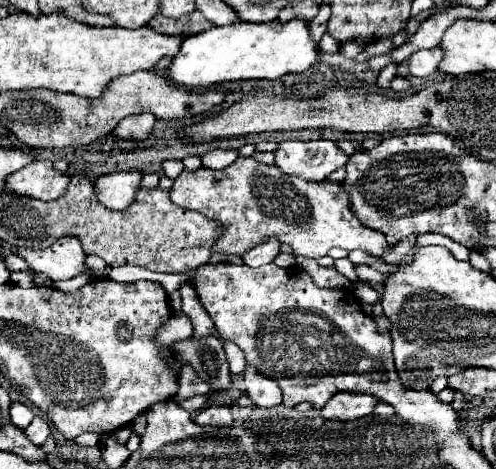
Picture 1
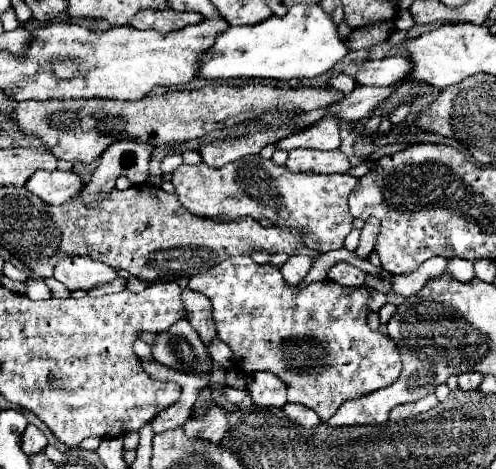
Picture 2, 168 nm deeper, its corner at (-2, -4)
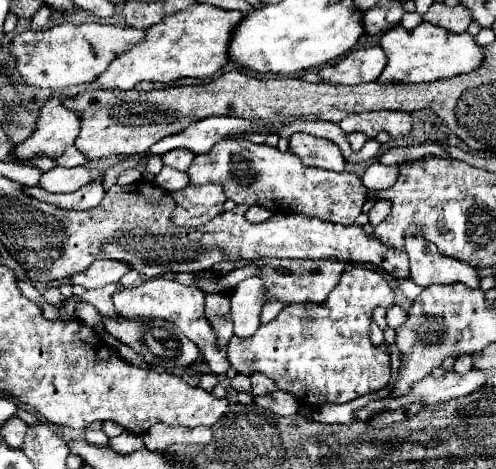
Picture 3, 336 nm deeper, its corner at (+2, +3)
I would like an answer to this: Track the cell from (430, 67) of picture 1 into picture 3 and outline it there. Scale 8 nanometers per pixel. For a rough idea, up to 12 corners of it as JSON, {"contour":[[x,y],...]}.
{"contour":[[381,47],[351,51],[321,67],[327,83],[377,81],[385,69]]}

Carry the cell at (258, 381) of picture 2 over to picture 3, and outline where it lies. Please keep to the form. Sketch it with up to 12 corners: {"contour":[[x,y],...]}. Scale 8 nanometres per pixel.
{"contour":[[253,373],[251,389],[255,395],[275,391],[275,383],[263,373]]}

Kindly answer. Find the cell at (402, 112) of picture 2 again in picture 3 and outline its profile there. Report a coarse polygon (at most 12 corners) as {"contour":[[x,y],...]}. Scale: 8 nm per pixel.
{"contour":[[369,111],[349,115],[345,133],[363,131],[373,139],[379,131],[405,137],[411,115],[405,111]]}

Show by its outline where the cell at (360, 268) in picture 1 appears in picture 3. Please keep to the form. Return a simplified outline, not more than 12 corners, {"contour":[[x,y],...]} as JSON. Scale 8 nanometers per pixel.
{"contour":[[415,227],[405,233],[409,275],[421,287],[479,285],[471,265],[441,255]]}

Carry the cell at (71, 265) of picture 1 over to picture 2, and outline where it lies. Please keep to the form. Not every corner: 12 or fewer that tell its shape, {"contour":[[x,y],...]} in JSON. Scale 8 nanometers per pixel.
{"contour":[[67,256],[55,266],[71,292],[113,282],[117,270],[89,256]]}

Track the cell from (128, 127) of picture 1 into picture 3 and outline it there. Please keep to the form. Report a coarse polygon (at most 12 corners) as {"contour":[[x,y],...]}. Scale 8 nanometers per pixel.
{"contour":[[103,175],[75,193],[25,189],[31,197],[63,209],[93,209],[105,197]]}

